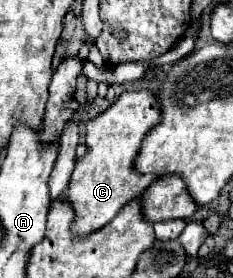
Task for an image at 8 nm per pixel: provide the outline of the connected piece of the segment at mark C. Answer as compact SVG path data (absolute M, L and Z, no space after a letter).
M129 91L123 93L107 111L87 121L85 145L87 153L75 161L75 169L69 181L69 191L63 201L71 203L75 219L71 231L75 235L87 235L103 225L107 225L121 207L139 197L155 179L155 175L133 173L133 161L139 153L145 133L159 123L157 97L149 91Z

